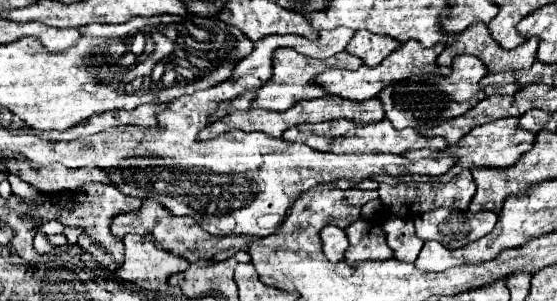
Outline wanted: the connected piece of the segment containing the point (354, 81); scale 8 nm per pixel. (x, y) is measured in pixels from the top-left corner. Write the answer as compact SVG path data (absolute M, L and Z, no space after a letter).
M408 41L406 45L400 45L392 55L388 55L378 67L366 67L360 65L356 71L344 71L344 69L326 69L324 73L314 77L316 85L322 85L322 89L326 89L328 95L338 95L350 101L366 101L376 97L384 87L388 87L390 83L408 79L412 75L420 75L420 73L436 73L436 75L448 75L450 67L438 67L436 59L438 55L446 49L444 43L434 45L432 49L424 49L422 45L418 45L418 41Z

